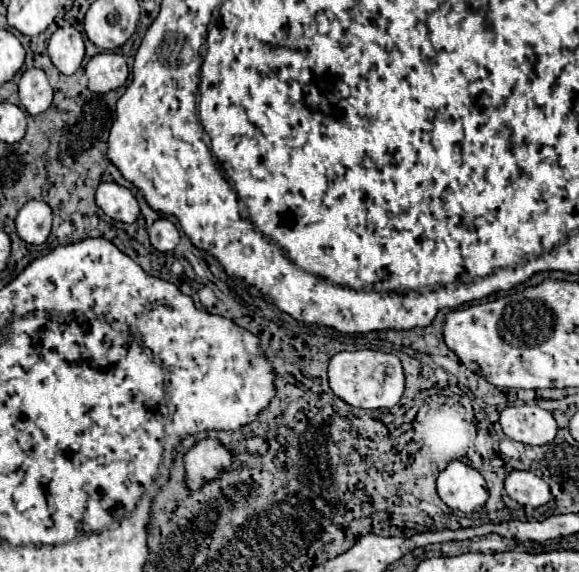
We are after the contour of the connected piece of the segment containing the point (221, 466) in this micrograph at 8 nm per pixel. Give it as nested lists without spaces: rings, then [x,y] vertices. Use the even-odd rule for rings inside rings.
[[[215,438],[193,444],[185,456],[185,484],[191,492],[201,490],[207,482],[217,480],[221,472],[233,470],[233,452]]]

